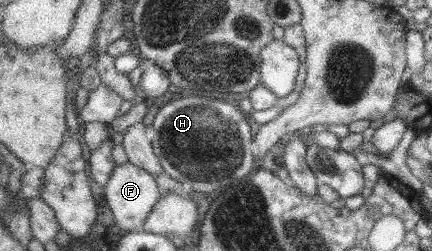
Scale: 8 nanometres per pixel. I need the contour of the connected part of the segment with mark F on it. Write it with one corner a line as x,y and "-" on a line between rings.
129,162
115,165
115,169
111,171
111,177
104,186
104,194
105,200
107,200
107,204
113,212
115,224
121,228
121,232
142,230
143,221
145,221
145,218
147,218
155,203
159,201
159,197
161,197
154,176
145,169

